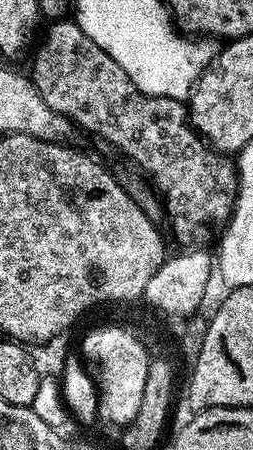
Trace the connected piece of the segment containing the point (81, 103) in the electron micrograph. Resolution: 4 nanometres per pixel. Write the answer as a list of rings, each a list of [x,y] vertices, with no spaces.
[[[59,18],[47,28],[35,61],[31,64],[29,79],[41,94],[45,106],[70,120],[76,129],[84,128],[95,136],[100,136],[107,144],[112,144],[123,156],[128,156],[145,175],[151,176],[159,184],[159,192],[167,203],[167,216],[180,238],[187,240],[195,224],[215,224],[226,221],[234,207],[237,172],[226,155],[220,154],[201,139],[189,123],[189,112],[184,101],[150,96],[133,86],[129,74],[93,42],[71,18]]]

